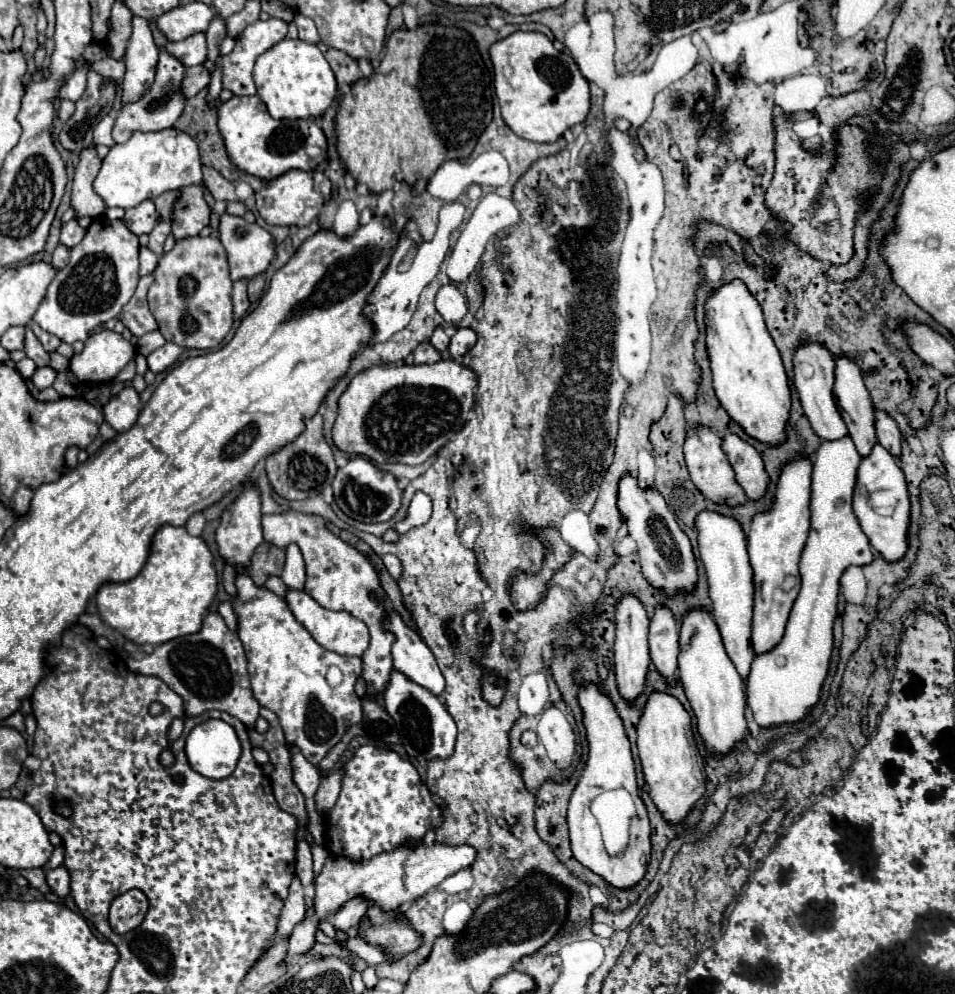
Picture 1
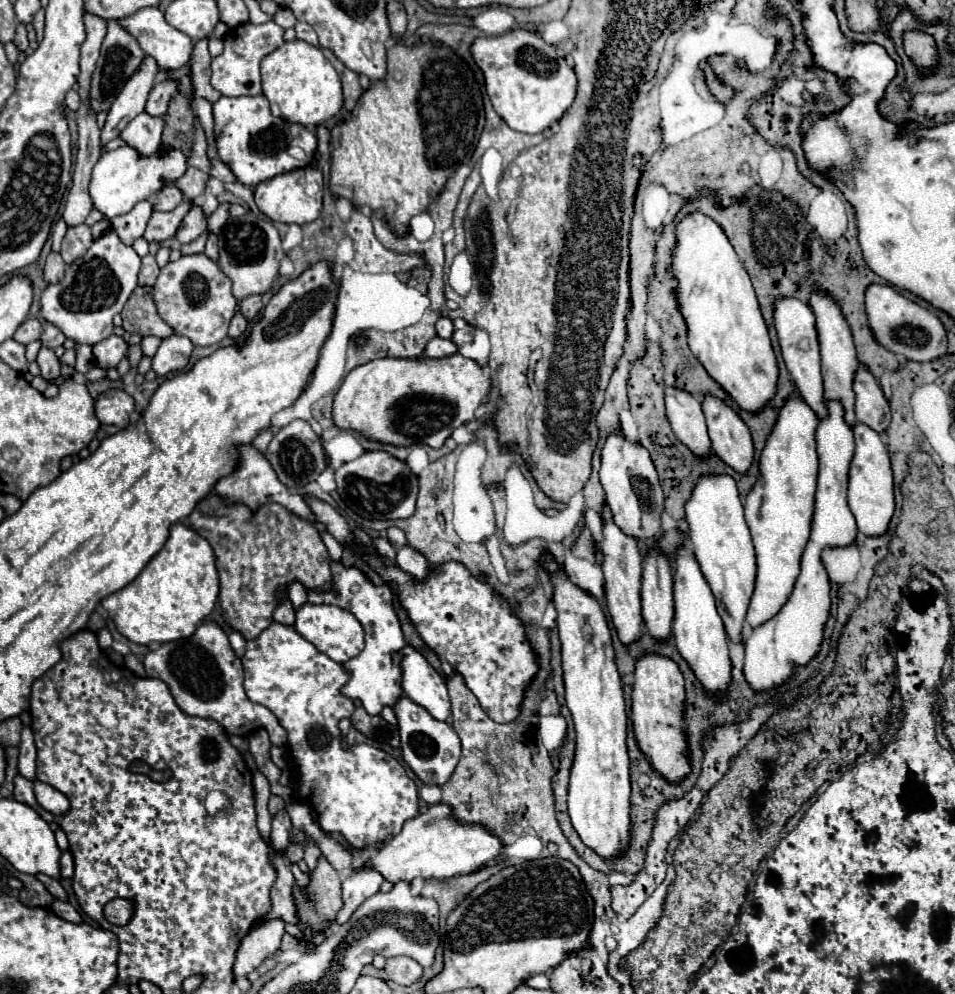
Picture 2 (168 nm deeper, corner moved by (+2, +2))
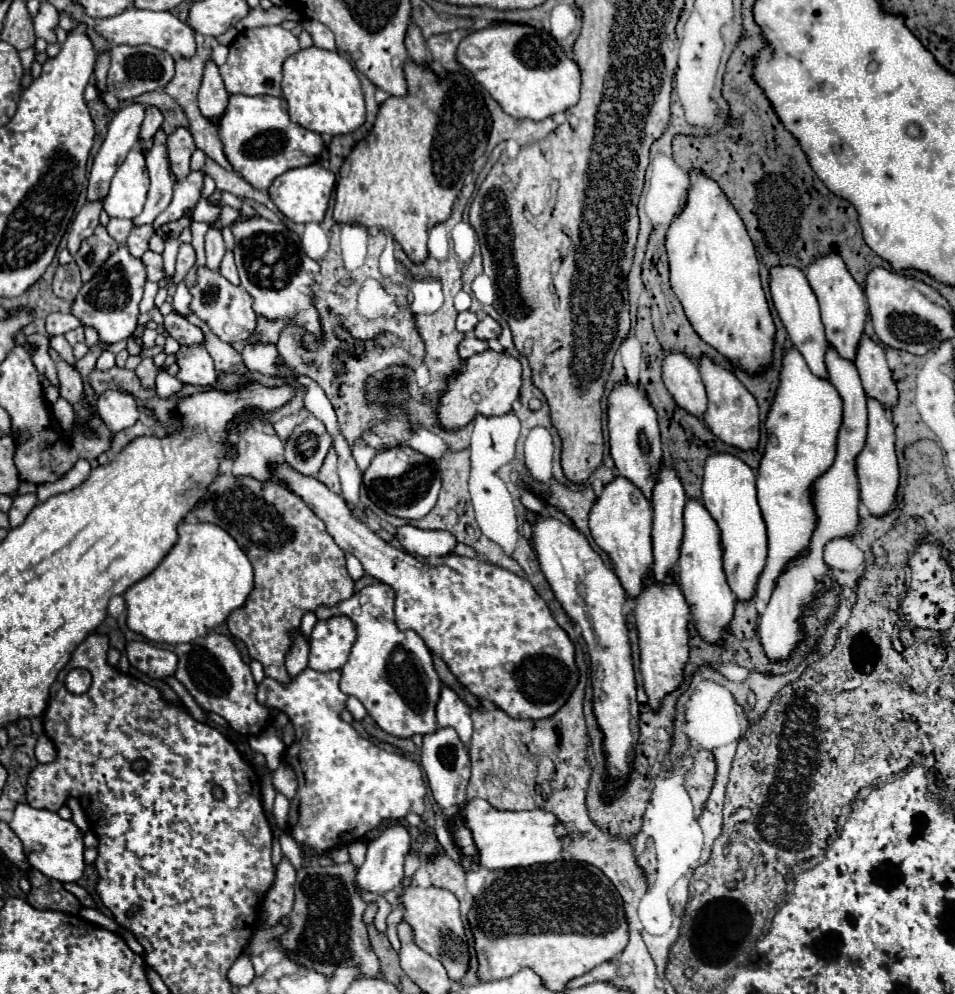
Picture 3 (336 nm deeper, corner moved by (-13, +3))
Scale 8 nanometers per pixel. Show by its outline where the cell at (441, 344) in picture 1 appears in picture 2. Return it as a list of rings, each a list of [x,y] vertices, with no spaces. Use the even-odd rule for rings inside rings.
[[[439,317],[439,321],[437,321],[435,327],[437,327],[437,335],[439,337],[451,339],[451,335],[453,335],[453,321],[449,317]]]

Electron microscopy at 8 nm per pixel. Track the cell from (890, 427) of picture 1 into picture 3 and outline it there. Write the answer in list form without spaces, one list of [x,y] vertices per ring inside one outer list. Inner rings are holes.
[[[862,336],[854,364],[858,368],[866,396],[878,400],[886,410],[892,410],[898,402],[898,390],[886,364],[884,350],[868,336]]]

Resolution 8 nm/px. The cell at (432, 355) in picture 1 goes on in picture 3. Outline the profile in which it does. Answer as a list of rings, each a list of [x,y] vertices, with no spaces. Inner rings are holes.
[[[466,336],[460,344],[458,344],[458,354],[462,360],[470,358],[472,354],[478,354],[478,352],[484,352],[488,348],[488,344],[484,340],[478,340],[474,336]]]

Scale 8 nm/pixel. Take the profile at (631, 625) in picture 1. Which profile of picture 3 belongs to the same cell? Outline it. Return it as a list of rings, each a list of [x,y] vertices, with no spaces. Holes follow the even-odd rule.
[[[616,478],[608,486],[604,486],[602,496],[592,506],[590,516],[590,532],[594,542],[610,556],[614,562],[614,572],[626,590],[628,598],[638,598],[644,590],[646,580],[652,572],[652,506],[644,498],[644,494],[628,484],[624,478]]]

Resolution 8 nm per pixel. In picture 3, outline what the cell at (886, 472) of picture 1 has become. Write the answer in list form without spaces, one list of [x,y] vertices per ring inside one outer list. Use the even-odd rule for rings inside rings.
[[[868,398],[868,438],[866,446],[856,460],[856,472],[860,480],[860,500],[870,510],[872,516],[886,516],[896,508],[896,492],[900,484],[900,470],[894,450],[894,426],[886,416],[880,402]]]

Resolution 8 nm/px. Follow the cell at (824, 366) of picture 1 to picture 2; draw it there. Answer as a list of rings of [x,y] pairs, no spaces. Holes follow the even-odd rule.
[[[779,297],[773,301],[773,321],[779,335],[779,345],[783,353],[783,361],[791,373],[795,389],[799,389],[805,403],[817,413],[819,419],[827,415],[827,407],[823,401],[823,379],[821,379],[821,357],[819,357],[819,341],[815,329],[815,315],[811,307],[795,297]]]

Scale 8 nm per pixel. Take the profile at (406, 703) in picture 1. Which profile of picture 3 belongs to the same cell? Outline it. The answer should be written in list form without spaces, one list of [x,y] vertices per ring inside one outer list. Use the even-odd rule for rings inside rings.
[[[438,728],[436,732],[424,734],[422,740],[422,768],[426,772],[428,778],[428,786],[432,790],[434,800],[438,802],[438,806],[444,810],[446,820],[452,822],[452,832],[454,832],[454,840],[460,846],[460,852],[470,858],[470,862],[462,862],[464,868],[472,868],[478,870],[476,866],[476,846],[472,842],[472,836],[468,832],[468,828],[464,828],[462,820],[458,818],[458,810],[464,806],[466,802],[466,784],[470,780],[470,770],[472,770],[472,762],[470,762],[470,752],[464,746],[464,742],[458,738],[454,728]]]

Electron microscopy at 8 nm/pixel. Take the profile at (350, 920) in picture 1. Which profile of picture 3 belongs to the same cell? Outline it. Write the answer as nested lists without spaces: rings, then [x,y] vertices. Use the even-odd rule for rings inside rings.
[[[388,826],[368,844],[366,862],[356,872],[356,886],[362,892],[386,894],[404,878],[404,858],[410,850],[410,834],[404,826]]]

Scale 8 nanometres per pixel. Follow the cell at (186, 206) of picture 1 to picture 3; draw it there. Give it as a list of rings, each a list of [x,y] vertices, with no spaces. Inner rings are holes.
[[[210,226],[206,232],[206,266],[218,268],[224,252],[226,252],[226,248],[224,248],[224,240],[222,240],[220,230],[216,226]]]

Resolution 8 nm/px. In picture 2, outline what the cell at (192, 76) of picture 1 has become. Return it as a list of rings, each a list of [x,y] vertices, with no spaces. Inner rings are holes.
[[[173,79],[157,81],[153,85],[153,89],[151,89],[151,93],[149,93],[149,99],[147,99],[147,105],[145,105],[145,113],[153,115],[153,117],[161,117],[167,111],[171,95],[175,95],[177,89],[179,89],[179,83],[173,81]]]

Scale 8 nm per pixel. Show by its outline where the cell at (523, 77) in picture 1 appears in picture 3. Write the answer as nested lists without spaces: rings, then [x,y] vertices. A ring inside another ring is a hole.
[[[494,24],[484,30],[476,30],[468,34],[456,52],[458,62],[472,72],[476,82],[486,88],[492,98],[514,118],[528,118],[532,122],[542,122],[548,116],[554,116],[558,112],[566,112],[568,108],[578,104],[580,98],[580,68],[578,64],[566,56],[564,48],[546,32],[536,30],[526,24]]]

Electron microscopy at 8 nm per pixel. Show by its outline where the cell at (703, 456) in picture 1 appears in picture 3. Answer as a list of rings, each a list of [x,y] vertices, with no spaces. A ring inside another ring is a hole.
[[[668,354],[664,356],[664,384],[676,404],[696,418],[704,418],[708,398],[706,388],[700,378],[698,364],[684,354]]]

